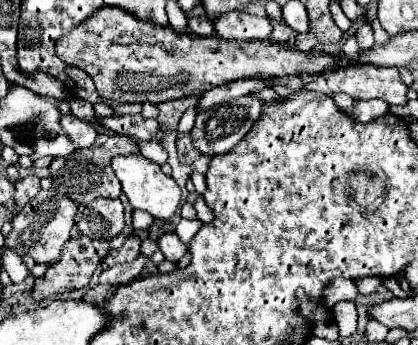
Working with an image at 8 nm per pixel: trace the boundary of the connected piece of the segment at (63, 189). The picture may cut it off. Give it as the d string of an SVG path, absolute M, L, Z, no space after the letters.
M99 134L97 142L91 148L79 148L75 150L71 156L67 158L55 158L49 164L51 170L51 178L53 178L53 186L61 196L67 196L71 200L75 200L81 206L87 206L91 200L97 198L119 198L121 196L121 184L111 168L111 158L113 156L127 156L137 152L137 146L133 144L131 138L127 136L105 136Z

